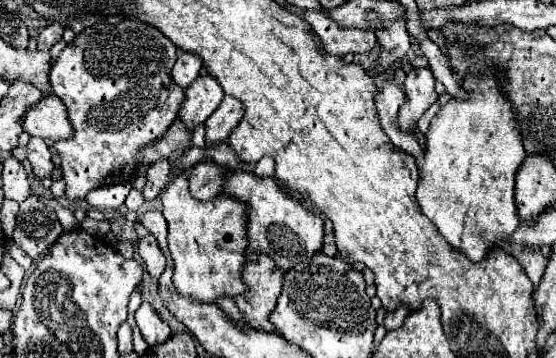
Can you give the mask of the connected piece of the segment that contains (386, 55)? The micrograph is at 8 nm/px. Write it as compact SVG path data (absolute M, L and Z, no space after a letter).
M392 21L390 27L384 27L376 33L380 43L380 59L374 67L376 73L384 73L390 65L394 65L398 59L402 59L410 49L410 35L406 31L406 21Z

